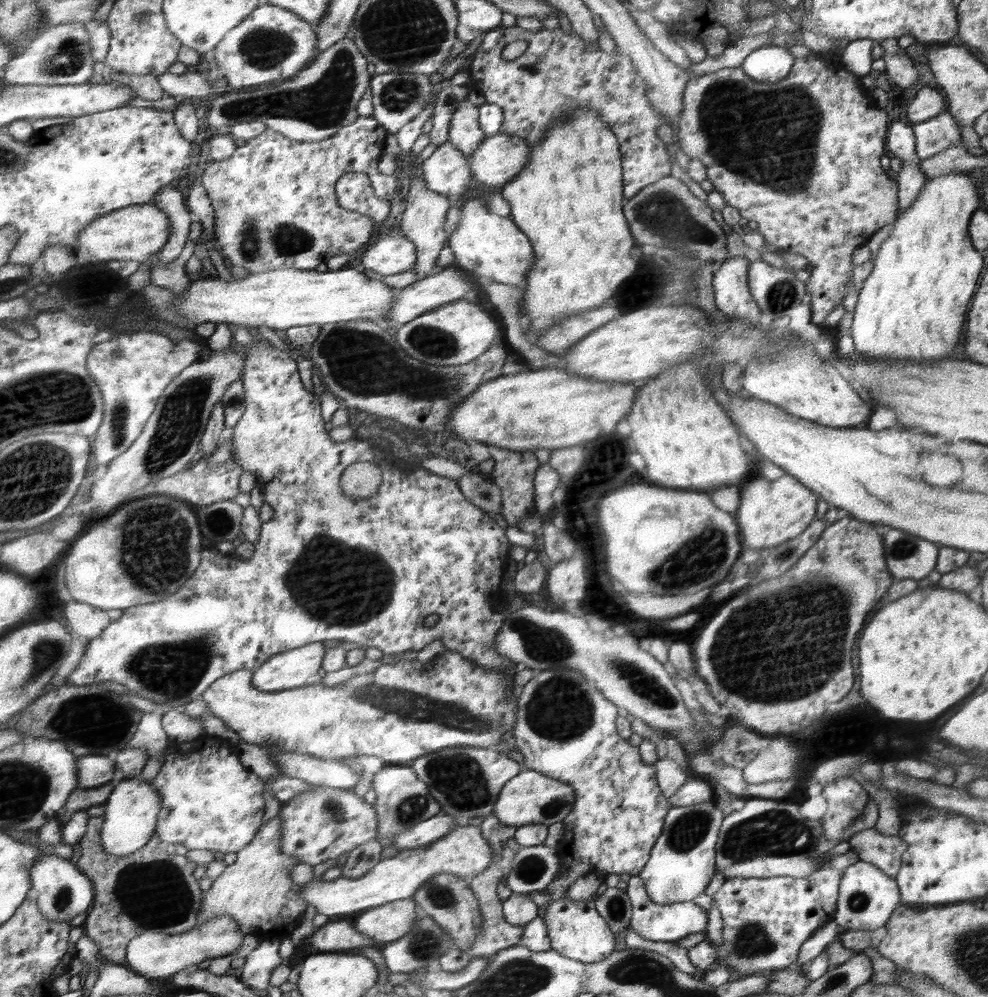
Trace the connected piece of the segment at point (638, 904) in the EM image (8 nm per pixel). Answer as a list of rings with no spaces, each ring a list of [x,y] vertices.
[[[634,876],[630,878],[627,895],[632,907],[632,917],[630,917],[629,928],[634,929],[637,935],[643,939],[653,941],[677,941],[684,939],[685,936],[695,934],[695,932],[705,932],[708,926],[709,912],[692,901],[658,905],[647,895],[647,889],[643,878]]]

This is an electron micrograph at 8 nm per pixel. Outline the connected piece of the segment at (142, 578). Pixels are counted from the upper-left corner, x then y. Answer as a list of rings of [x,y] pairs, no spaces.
[[[174,495],[152,496],[152,498],[142,498],[142,500],[134,500],[124,504],[116,514],[108,516],[102,522],[96,522],[94,526],[90,526],[85,530],[84,534],[79,536],[79,539],[74,543],[74,546],[69,550],[70,554],[64,558],[66,564],[66,585],[69,587],[71,594],[76,601],[87,602],[96,608],[102,610],[114,610],[119,608],[126,611],[126,608],[138,606],[138,604],[154,604],[154,602],[162,602],[168,600],[172,594],[176,594],[182,586],[186,586],[186,582],[196,574],[196,570],[200,568],[202,563],[202,548],[204,548],[204,536],[202,536],[203,528],[201,527],[198,514],[194,512],[194,506],[184,499],[177,498]]]

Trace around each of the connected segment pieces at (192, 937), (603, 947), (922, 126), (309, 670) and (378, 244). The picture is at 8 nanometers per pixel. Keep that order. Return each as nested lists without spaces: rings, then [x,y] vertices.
[[[232,915],[216,917],[210,922],[198,924],[196,928],[184,934],[148,931],[129,944],[127,965],[139,975],[148,977],[150,980],[168,980],[185,968],[196,966],[204,960],[232,955],[236,949],[240,948],[243,938],[242,928],[232,919]]]
[[[563,894],[560,899],[542,907],[540,915],[547,925],[552,950],[586,964],[600,962],[613,954],[614,934],[610,932],[610,926],[602,920],[600,913],[594,910],[594,902],[572,901],[570,896]]]
[[[940,113],[924,122],[913,123],[915,150],[920,159],[932,158],[945,148],[958,146],[965,148],[958,130],[956,119],[949,113]]]
[[[321,641],[274,655],[254,671],[255,688],[276,692],[316,680],[326,652]]]
[[[384,232],[367,248],[361,264],[381,277],[398,274],[412,269],[412,264],[416,264],[416,251],[415,244],[405,235]]]

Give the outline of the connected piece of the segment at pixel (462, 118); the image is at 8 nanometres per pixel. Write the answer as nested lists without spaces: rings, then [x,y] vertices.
[[[466,98],[455,108],[449,126],[448,142],[469,159],[486,138],[479,125],[479,107],[473,98]]]

